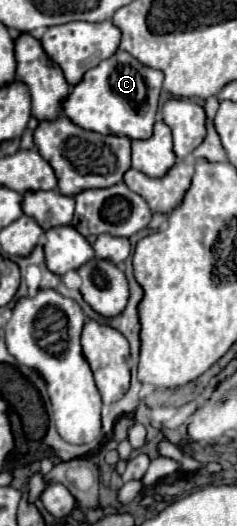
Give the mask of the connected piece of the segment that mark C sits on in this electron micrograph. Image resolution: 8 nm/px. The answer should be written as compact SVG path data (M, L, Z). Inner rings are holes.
M116 51L108 61L90 69L80 85L72 87L72 93L62 103L64 115L86 131L100 135L124 135L128 139L148 139L152 137L152 127L156 123L158 95L164 75L156 69L140 65L130 53Z

